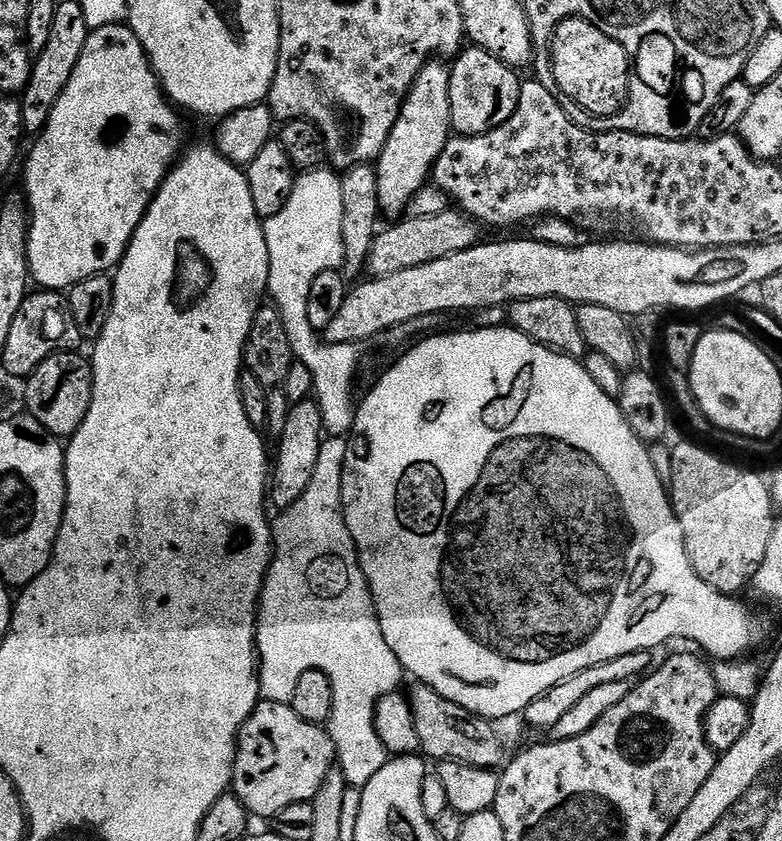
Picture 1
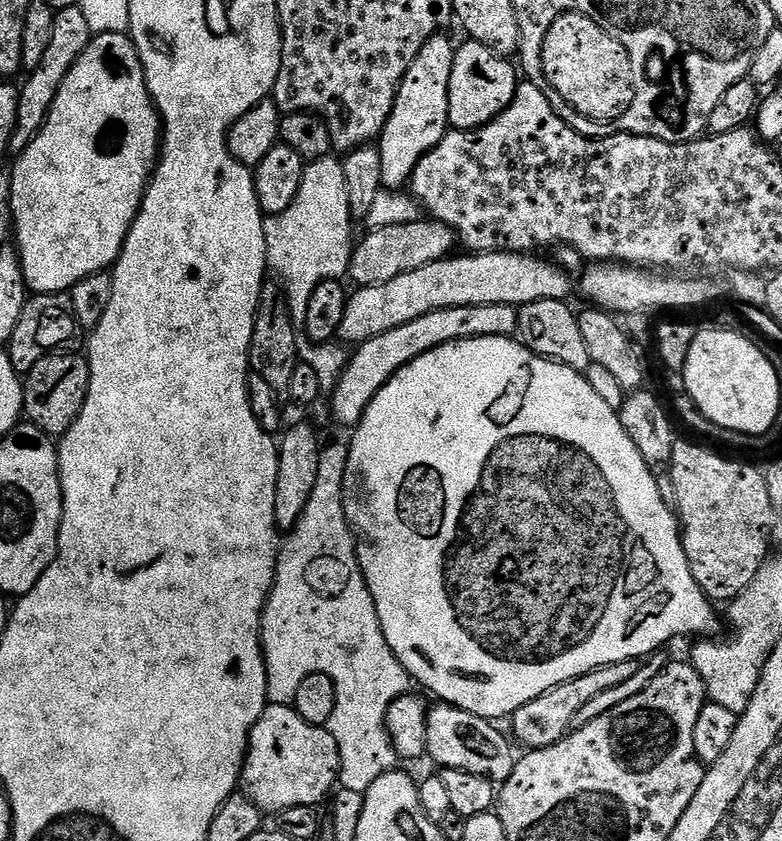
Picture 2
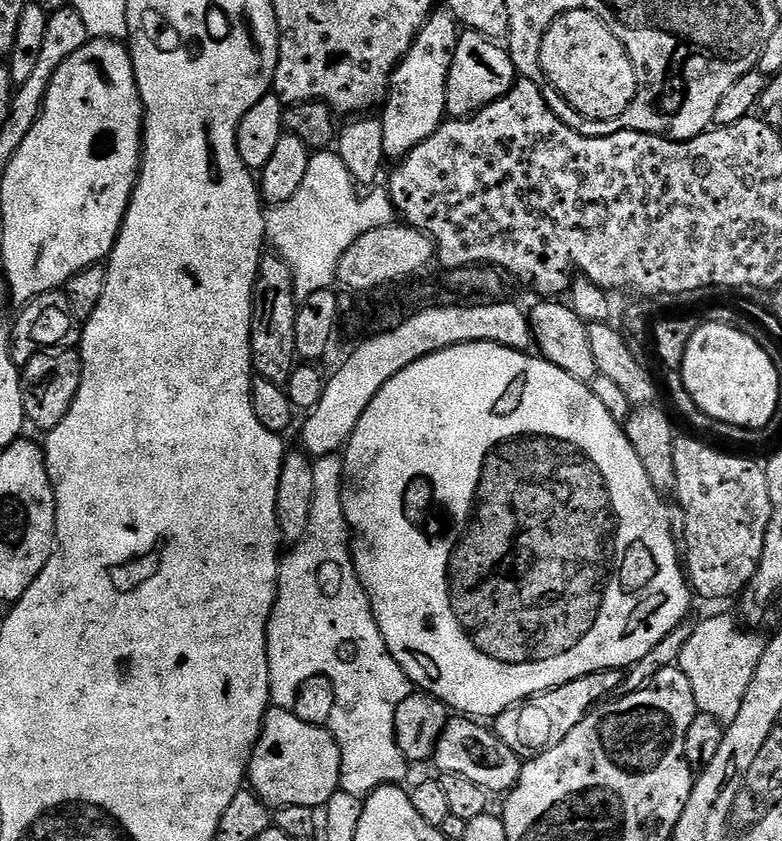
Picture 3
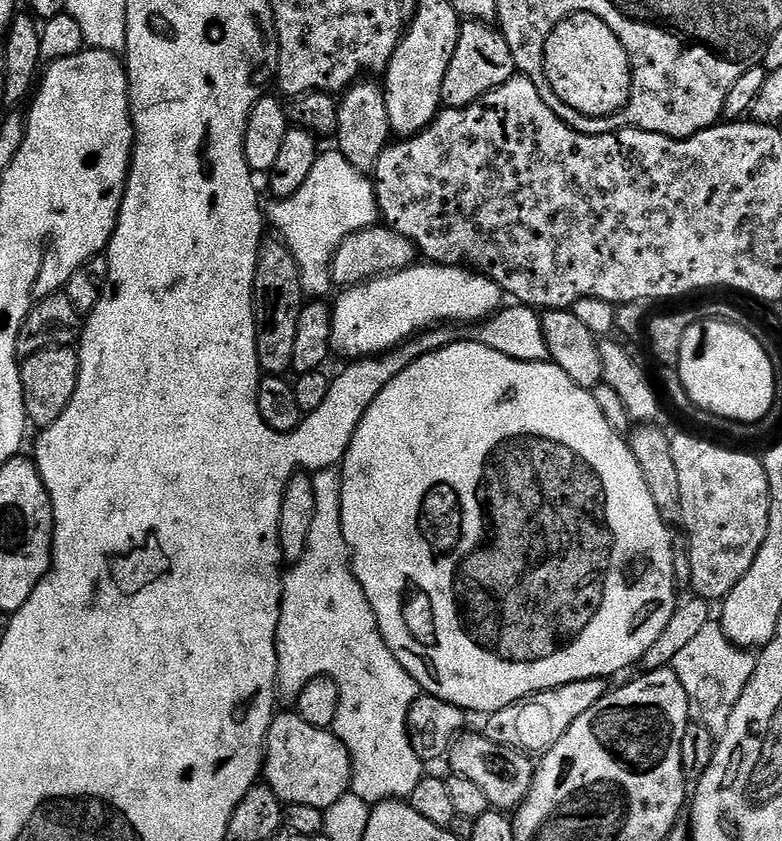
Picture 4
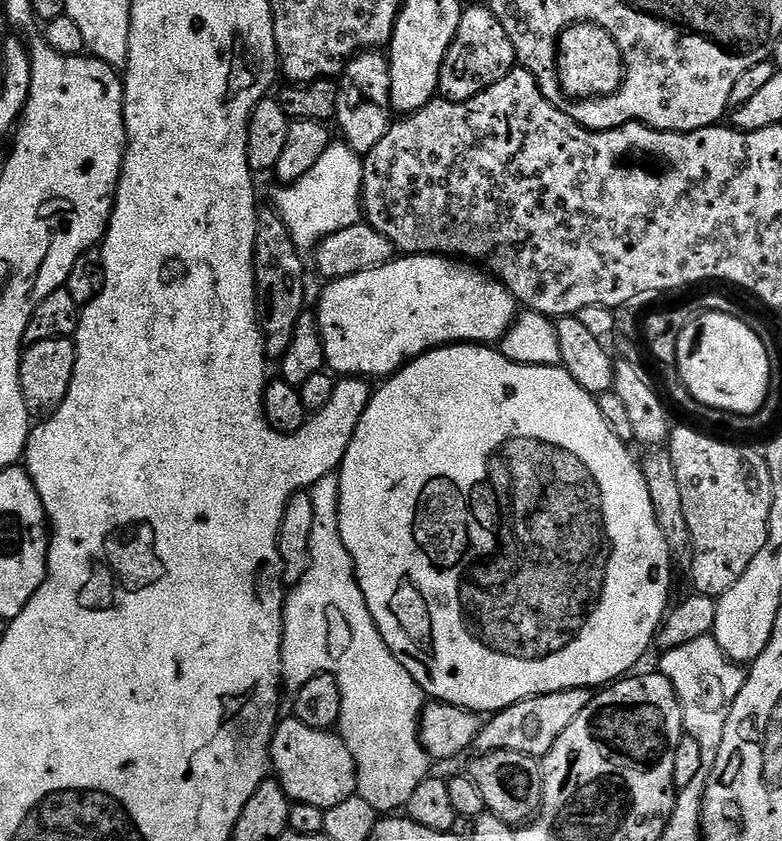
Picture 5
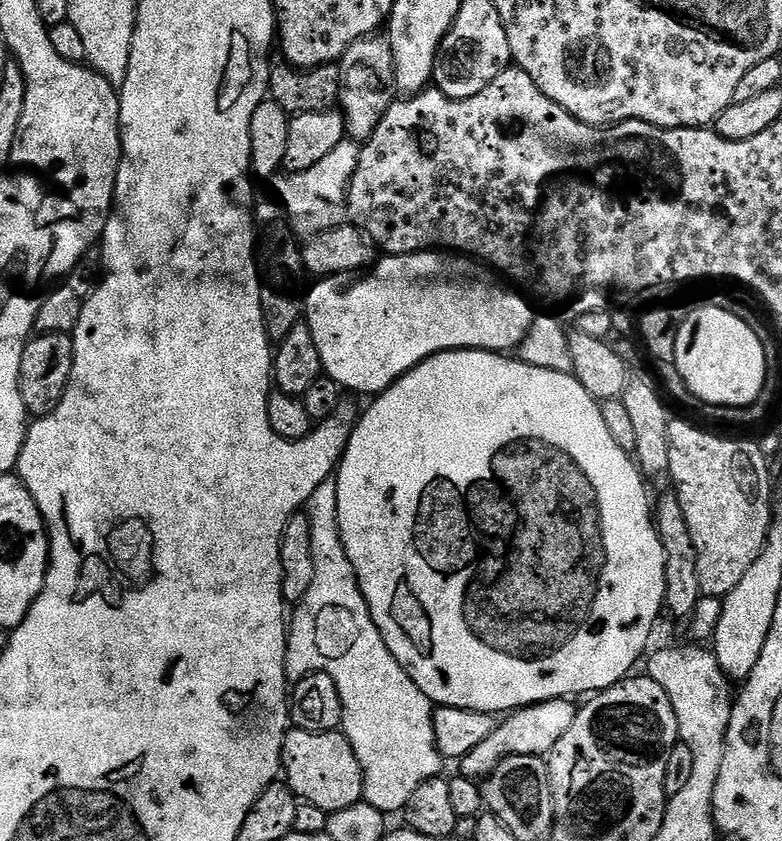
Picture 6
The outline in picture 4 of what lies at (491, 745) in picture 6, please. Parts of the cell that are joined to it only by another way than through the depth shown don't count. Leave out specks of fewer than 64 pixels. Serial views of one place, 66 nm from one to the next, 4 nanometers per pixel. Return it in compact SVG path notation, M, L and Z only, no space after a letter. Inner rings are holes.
M586 678L578 682L566 682L566 686L551 688L545 692L535 692L532 696L491 713L482 728L482 735L499 748L515 748L525 754L543 754L551 748L598 702L610 691L610 684L604 678Z

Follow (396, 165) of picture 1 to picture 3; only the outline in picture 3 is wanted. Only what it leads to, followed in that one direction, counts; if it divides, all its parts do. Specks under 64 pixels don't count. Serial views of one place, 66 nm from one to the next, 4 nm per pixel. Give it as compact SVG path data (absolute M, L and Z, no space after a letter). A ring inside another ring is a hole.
M433 11L418 38L414 38L410 50L396 67L392 83L388 86L388 95L382 104L382 146L389 161L403 160L410 150L414 150L414 146L426 142L426 138L430 138L430 134L434 134L434 130L444 123L448 110L446 86L460 34L461 29L451 12Z

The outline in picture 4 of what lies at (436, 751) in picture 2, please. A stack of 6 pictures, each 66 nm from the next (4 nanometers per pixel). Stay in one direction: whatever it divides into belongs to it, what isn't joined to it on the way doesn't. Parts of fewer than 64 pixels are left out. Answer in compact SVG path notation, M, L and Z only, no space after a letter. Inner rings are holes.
M482 734L457 736L448 751L446 764L452 767L451 771L462 778L470 778L475 782L482 794L486 794L489 805L496 810L515 810L523 804L530 794L534 764L525 753L515 748L499 748ZM509 808L509 809L508 809Z

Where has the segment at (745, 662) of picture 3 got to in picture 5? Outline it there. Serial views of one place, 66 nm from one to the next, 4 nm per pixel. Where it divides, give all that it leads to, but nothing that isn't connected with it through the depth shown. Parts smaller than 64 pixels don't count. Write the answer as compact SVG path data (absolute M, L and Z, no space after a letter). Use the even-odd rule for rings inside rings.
M711 634L694 638L694 642L686 642L686 646L669 648L663 655L658 671L676 691L676 697L682 706L684 731L698 742L702 768L710 770L718 758L722 734L726 734L726 722L730 718L734 698L742 694L745 669L722 654L718 642Z

